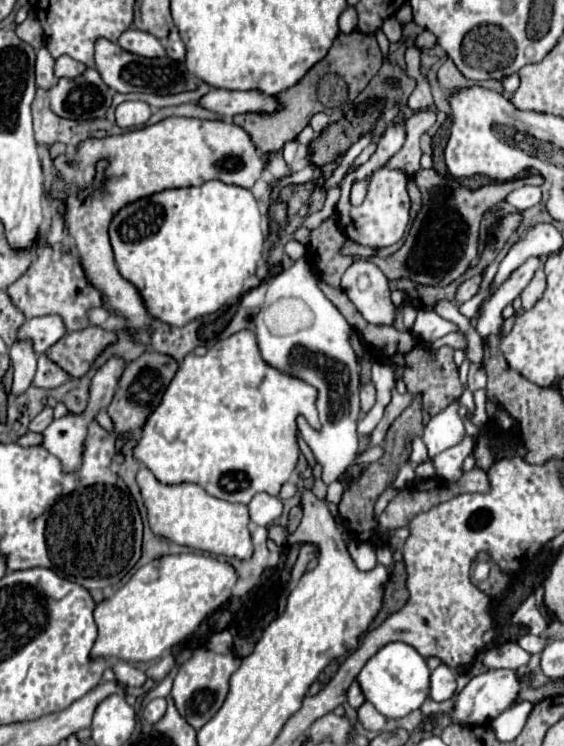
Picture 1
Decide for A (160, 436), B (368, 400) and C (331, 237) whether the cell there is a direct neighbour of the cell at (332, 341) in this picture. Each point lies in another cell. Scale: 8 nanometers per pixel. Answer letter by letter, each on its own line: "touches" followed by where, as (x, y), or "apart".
A: touches (299, 379)
B: touches (359, 400)
C: touches (312, 269)

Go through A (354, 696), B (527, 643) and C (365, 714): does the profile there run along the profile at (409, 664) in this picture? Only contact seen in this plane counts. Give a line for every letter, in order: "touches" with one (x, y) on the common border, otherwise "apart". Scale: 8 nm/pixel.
A: touches (360, 689)
B: apart
C: touches (378, 710)

